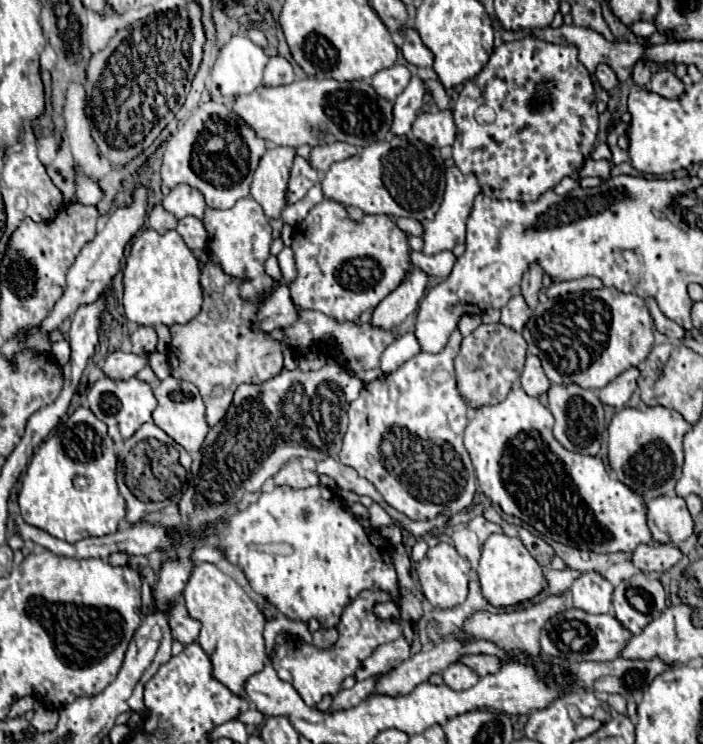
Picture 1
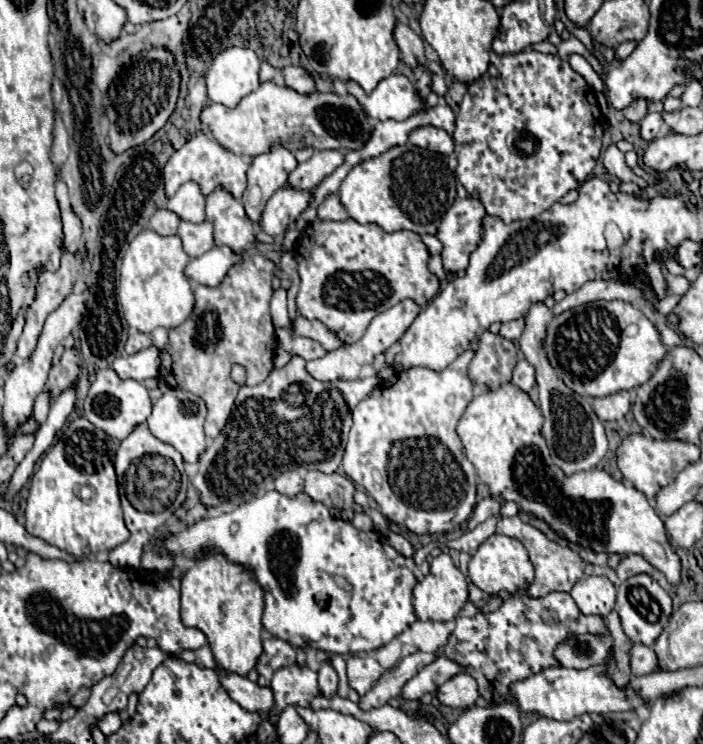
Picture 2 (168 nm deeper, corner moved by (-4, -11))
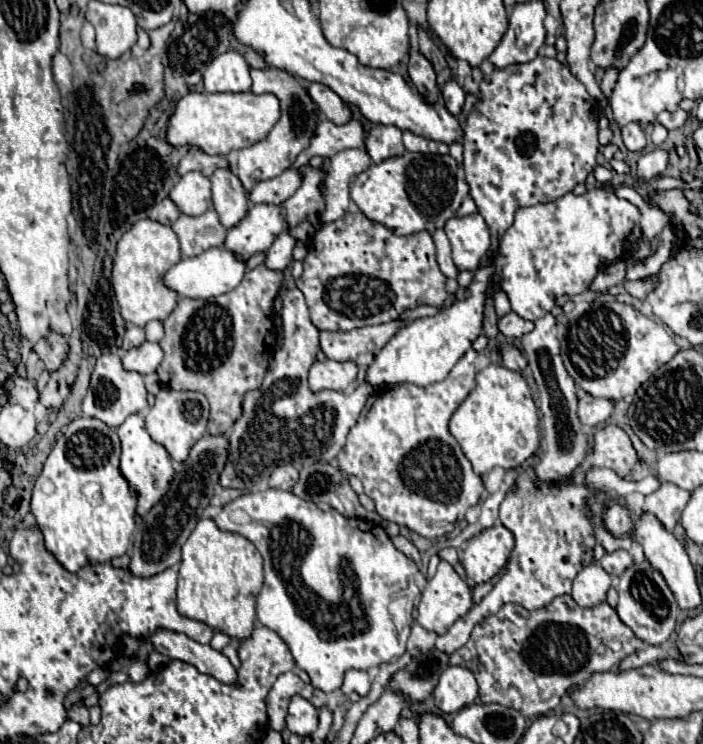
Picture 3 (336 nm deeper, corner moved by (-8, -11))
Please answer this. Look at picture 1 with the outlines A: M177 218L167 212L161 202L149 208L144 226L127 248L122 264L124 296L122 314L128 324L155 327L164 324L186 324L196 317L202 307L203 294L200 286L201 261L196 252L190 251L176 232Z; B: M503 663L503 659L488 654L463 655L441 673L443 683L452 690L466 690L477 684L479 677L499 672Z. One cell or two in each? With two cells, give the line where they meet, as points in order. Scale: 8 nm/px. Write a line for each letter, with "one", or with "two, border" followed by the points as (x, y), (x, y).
A: two, border (146, 226), (152, 227), (159, 233), (163, 233), (168, 229), (174, 230)
B: two, border (457, 661), (467, 665), (479, 676)

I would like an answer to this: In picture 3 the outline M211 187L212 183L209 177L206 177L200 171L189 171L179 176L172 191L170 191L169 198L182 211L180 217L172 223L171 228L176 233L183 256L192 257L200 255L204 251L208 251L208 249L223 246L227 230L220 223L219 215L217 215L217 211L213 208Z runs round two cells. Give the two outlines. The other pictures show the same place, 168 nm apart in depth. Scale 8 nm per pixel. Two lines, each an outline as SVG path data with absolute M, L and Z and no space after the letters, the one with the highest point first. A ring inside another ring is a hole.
M189 171L179 176L170 191L169 198L181 209L182 214L202 215L210 206L213 206L211 187L209 177L200 171Z
M210 206L202 215L181 214L171 228L176 233L182 255L192 257L221 247L226 238L226 227L219 221L217 211Z

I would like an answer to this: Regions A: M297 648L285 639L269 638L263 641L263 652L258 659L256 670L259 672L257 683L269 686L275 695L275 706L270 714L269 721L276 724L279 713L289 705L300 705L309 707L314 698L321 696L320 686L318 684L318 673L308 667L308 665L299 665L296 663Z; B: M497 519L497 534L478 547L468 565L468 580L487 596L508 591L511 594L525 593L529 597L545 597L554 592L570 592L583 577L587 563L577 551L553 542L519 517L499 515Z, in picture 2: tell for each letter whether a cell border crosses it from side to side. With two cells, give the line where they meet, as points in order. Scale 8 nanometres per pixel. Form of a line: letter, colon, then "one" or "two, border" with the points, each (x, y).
A: two, border (294, 662), (281, 666), (271, 676), (269, 685)
B: two, border (497, 534), (506, 533), (516, 538), (528, 555), (534, 569), (534, 576), (524, 592)

